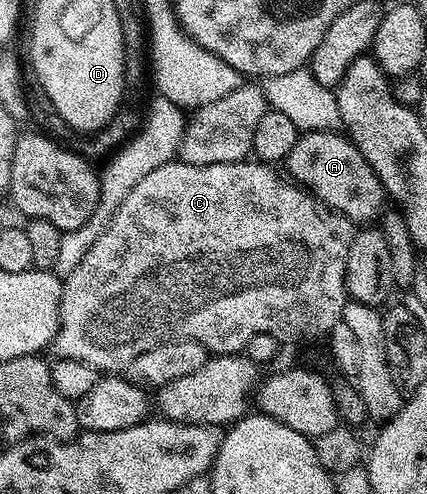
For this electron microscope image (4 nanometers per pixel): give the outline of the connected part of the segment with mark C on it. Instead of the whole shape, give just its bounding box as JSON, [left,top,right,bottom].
[50,160,354,372]

